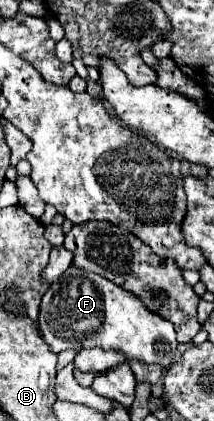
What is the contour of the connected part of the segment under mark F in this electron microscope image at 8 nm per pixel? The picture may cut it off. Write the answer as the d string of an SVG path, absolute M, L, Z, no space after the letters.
M75 265L53 281L49 291L43 295L39 309L39 331L55 353L101 347L115 349L127 359L161 363L163 367L169 367L177 353L177 339L171 321L147 311L141 299L123 287Z

